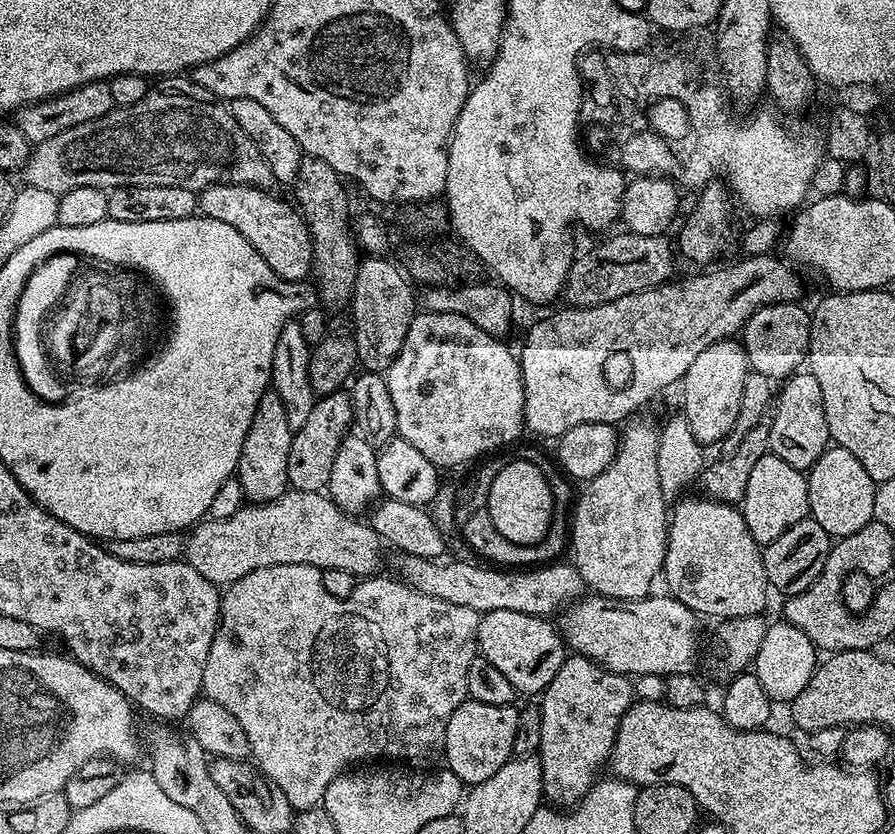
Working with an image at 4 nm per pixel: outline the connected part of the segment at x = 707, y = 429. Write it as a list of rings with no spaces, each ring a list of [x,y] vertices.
[[[736,338],[714,342],[714,346],[706,346],[706,350],[694,358],[682,381],[682,414],[700,444],[716,446],[726,438],[726,434],[730,434],[742,406],[742,390],[749,371],[748,355],[744,352],[743,343]]]

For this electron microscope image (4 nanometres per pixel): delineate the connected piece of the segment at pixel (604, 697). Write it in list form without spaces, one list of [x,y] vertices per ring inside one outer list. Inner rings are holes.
[[[569,655],[562,662],[558,674],[539,697],[540,746],[538,755],[541,762],[543,795],[556,806],[575,806],[596,783],[601,775],[600,767],[609,763],[612,747],[618,734],[618,726],[626,710],[634,703],[634,684],[629,677],[603,668],[595,660],[585,656]]]

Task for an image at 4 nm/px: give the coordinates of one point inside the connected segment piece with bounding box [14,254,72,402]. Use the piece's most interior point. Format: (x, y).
(40, 304)

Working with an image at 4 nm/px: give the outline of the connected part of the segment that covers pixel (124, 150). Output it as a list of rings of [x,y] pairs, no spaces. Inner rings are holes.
[[[171,76],[159,81],[160,87],[150,88],[146,97],[139,102],[134,102],[132,106],[115,107],[102,118],[92,119],[90,122],[74,126],[70,130],[62,130],[62,134],[54,134],[54,138],[46,138],[46,142],[35,145],[32,149],[31,156],[28,157],[27,164],[22,169],[24,175],[23,183],[29,188],[38,190],[50,190],[54,193],[69,192],[78,190],[78,186],[94,186],[111,190],[113,188],[145,188],[146,186],[182,186],[188,188],[191,192],[200,193],[203,188],[209,188],[215,184],[252,184],[256,188],[265,190],[273,187],[272,171],[270,166],[266,166],[266,158],[258,154],[258,146],[246,138],[238,122],[234,122],[231,107],[222,100],[212,96],[205,88],[199,87],[191,79],[184,76]]]

